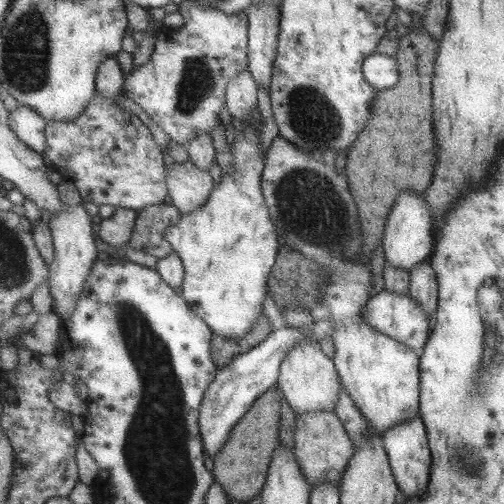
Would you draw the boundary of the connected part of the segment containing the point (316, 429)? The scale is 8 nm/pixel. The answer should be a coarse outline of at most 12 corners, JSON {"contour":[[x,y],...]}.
{"contour":[[335,411],[297,416],[293,452],[311,487],[339,488],[354,444]]}

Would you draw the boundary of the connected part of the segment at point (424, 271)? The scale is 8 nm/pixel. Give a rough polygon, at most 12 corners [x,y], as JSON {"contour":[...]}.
{"contour":[[430,258],[410,272],[409,295],[436,320],[439,284]]}

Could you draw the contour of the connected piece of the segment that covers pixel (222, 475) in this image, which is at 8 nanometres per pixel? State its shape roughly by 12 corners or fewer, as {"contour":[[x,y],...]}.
{"contour":[[277,384],[261,394],[214,457],[233,498],[264,489],[279,437]]}

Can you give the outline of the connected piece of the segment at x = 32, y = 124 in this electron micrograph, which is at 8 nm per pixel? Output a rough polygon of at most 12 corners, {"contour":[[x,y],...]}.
{"contour":[[20,104],[11,113],[14,132],[34,150],[47,152],[49,122]]}

